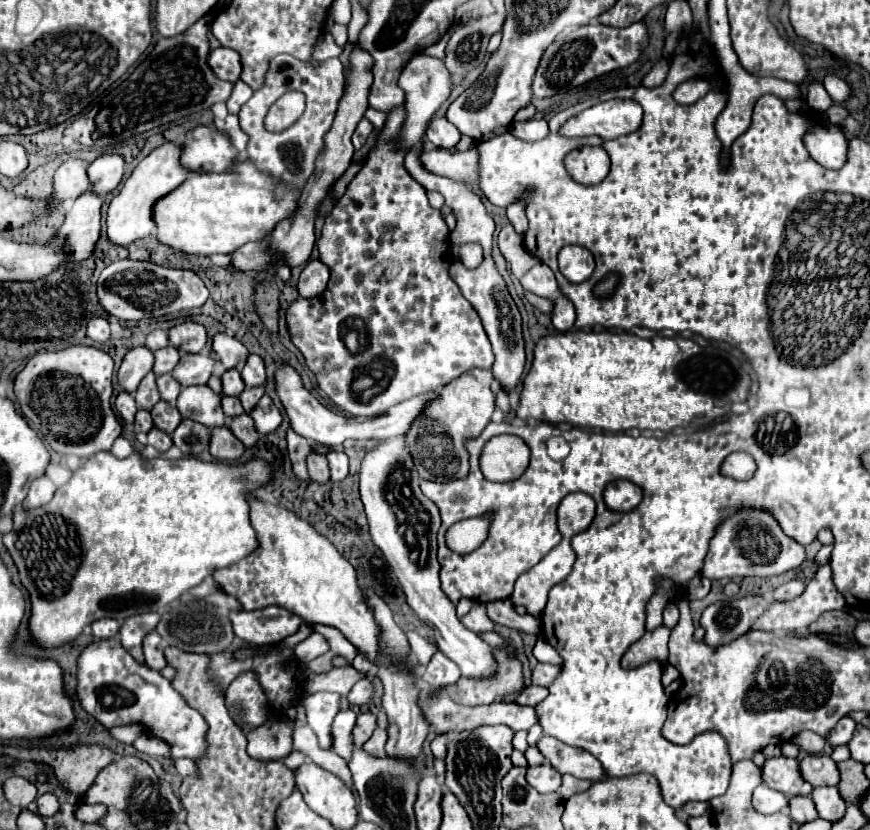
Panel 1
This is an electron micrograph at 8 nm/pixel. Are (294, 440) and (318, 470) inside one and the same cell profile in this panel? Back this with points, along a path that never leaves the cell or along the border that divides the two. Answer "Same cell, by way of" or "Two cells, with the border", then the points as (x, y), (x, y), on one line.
Two cells, with the border (312, 481), (310, 479), (306, 467), (306, 457), (307, 454), (311, 453), (311, 450), (313, 448)

